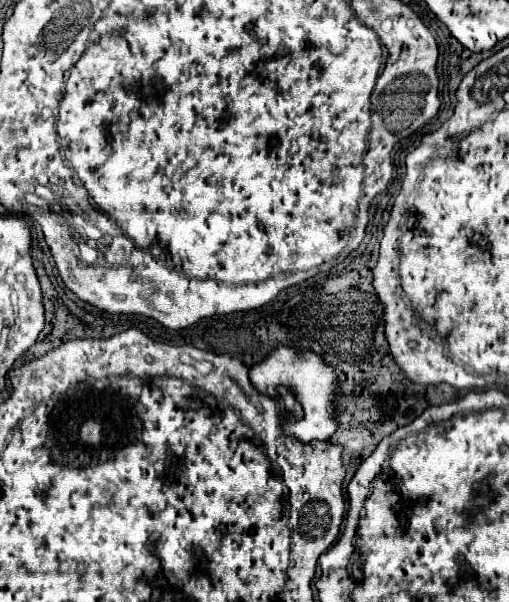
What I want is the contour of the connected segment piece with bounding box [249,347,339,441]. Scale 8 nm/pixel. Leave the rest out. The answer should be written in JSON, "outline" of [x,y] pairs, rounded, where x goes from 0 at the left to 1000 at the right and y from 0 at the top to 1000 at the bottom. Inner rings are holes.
{"outline":[[[548,576],[540,580],[517,603],[493,610],[493,636],[521,656],[540,656],[544,640],[560,640],[576,650],[583,666],[599,679],[599,693],[591,699],[560,699],[556,713],[560,719],[572,719],[587,726],[591,733],[611,733],[611,729],[646,729],[666,703],[654,696],[654,676],[658,676],[658,653],[654,653],[654,633],[658,613],[635,606],[631,593],[619,593],[619,586],[580,586],[580,580]]]}

